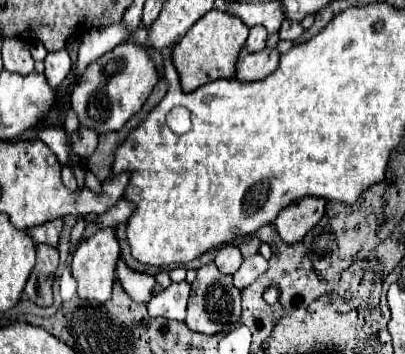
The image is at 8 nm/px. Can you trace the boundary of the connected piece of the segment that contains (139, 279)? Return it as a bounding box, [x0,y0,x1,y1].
[117,260,155,304]

